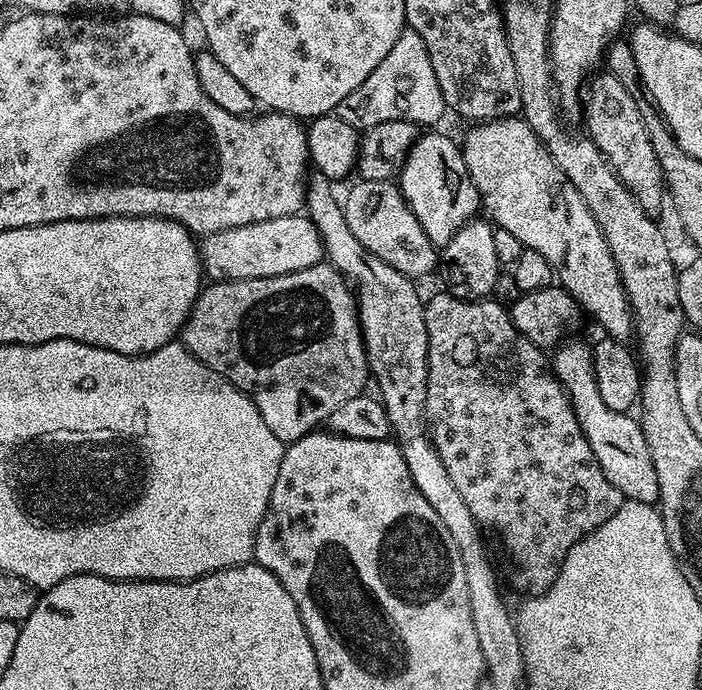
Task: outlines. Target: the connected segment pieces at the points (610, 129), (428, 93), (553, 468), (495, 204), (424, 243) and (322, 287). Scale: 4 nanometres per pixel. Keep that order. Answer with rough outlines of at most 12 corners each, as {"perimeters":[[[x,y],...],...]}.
{"perimeters":[[[607,70],[582,92],[588,139],[649,214],[666,204],[641,101]],[[413,28],[334,113],[357,130],[446,113]],[[427,297],[428,436],[540,596],[616,513],[550,360]],[[523,118],[462,139],[487,219],[613,340],[632,307],[574,182]],[[390,180],[343,193],[346,226],[386,266],[419,278],[438,264]],[[327,262],[209,283],[184,349],[286,446],[370,384]]]}

